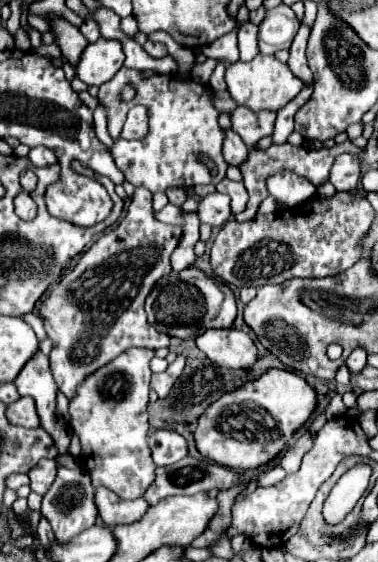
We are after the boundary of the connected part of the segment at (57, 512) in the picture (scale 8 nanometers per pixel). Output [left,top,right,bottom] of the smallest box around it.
[42,467,98,545]

